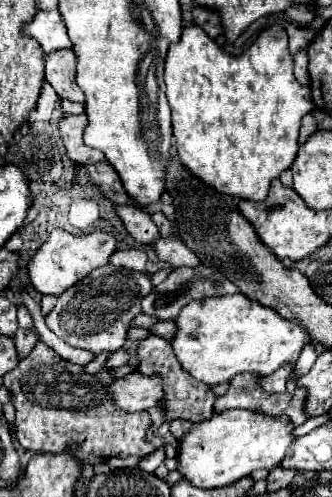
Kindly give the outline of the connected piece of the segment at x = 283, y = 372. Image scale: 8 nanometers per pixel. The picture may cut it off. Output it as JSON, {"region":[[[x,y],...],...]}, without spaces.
{"region":[[[284,365],[280,367],[276,373],[260,379],[260,387],[266,391],[266,393],[284,393],[287,391],[286,384],[288,381],[288,375],[290,375],[292,367],[290,365]]]}

